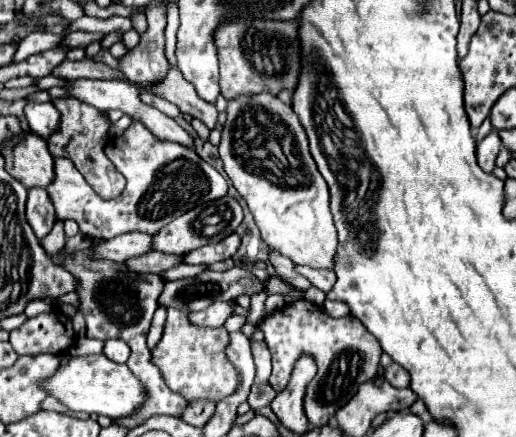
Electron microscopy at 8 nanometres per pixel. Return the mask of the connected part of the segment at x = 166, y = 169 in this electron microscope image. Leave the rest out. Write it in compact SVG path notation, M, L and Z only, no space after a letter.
M132 122L132 126L122 136L112 138L106 144L106 152L116 170L126 178L126 190L118 198L100 198L84 180L84 176L80 176L72 160L66 158L54 160L56 178L46 188L58 212L56 216L60 220L76 220L80 230L90 238L108 240L126 232L156 234L160 228L164 228L164 224L168 224L168 220L182 216L188 212L188 208L218 200L228 194L228 182L214 166L204 162L194 150L182 144L156 140L140 122Z

